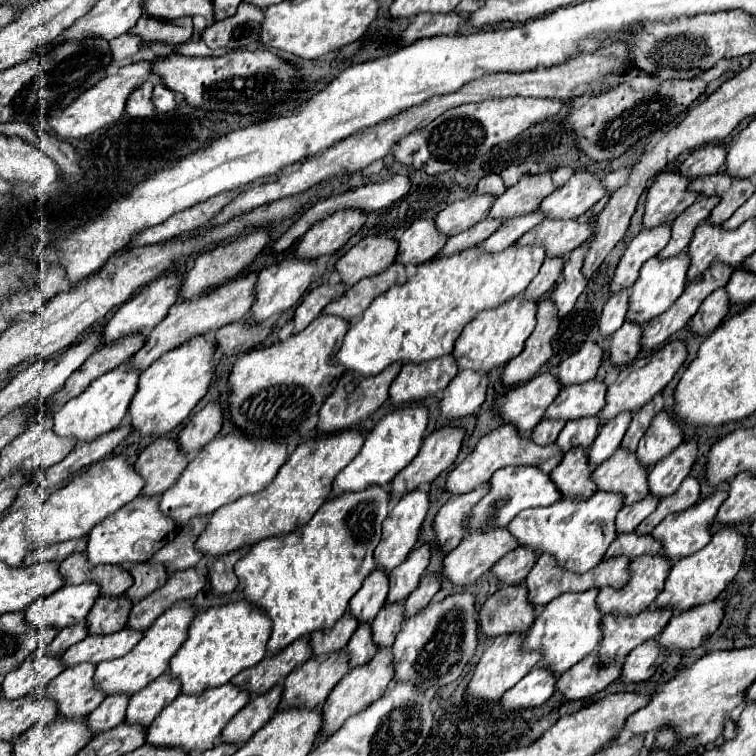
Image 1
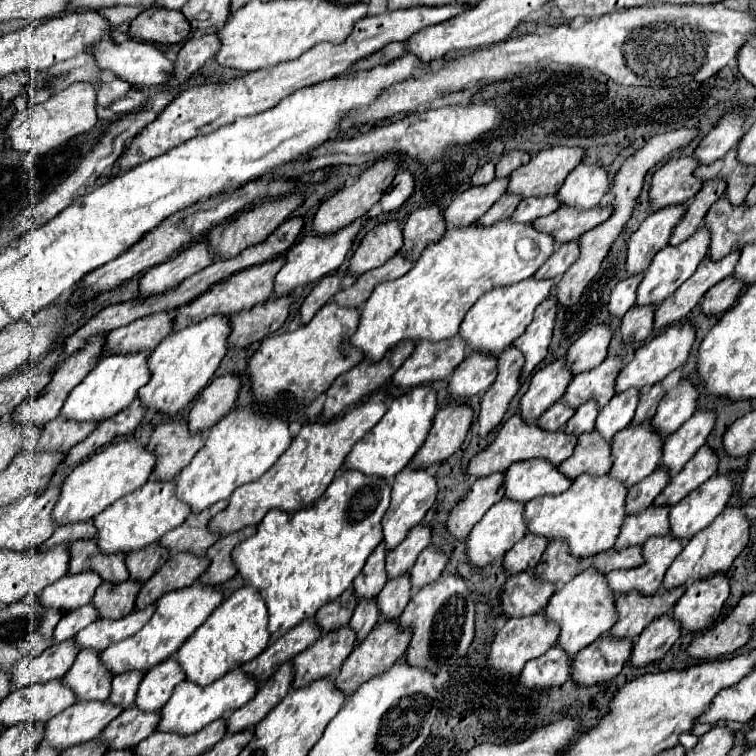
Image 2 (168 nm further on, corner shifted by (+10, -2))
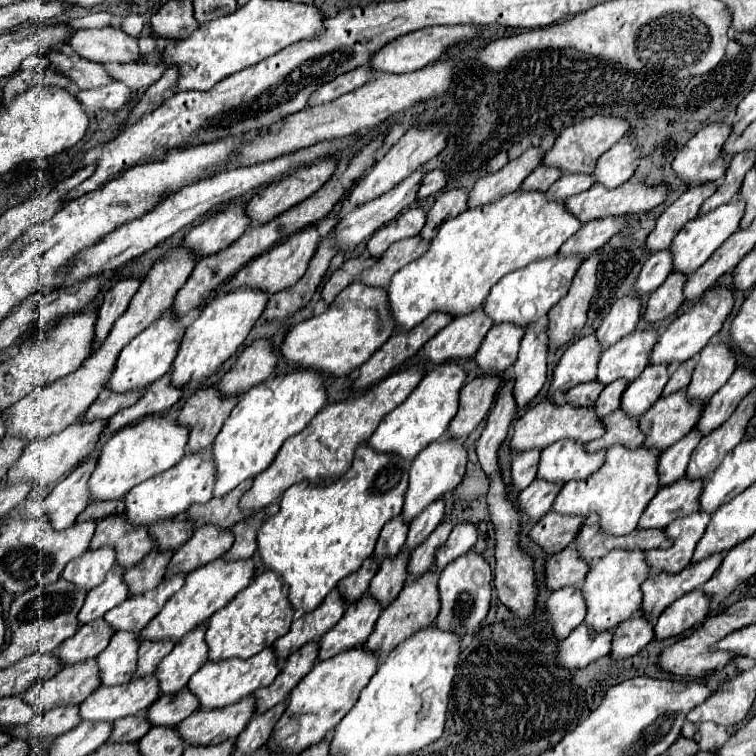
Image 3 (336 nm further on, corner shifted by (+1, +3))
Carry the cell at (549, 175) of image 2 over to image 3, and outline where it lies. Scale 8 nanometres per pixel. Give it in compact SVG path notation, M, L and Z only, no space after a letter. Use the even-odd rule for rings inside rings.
M594 115L590 119L584 119L582 123L570 125L560 133L554 147L546 153L544 163L554 165L566 173L592 173L594 163L600 159L602 153L606 153L614 143L618 143L630 129L630 121L624 117L612 117L612 115Z

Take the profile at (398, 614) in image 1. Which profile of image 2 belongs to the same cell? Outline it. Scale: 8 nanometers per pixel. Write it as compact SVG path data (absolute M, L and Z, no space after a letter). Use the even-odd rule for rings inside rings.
M401 576L397 580L387 580L385 588L379 592L379 596L375 600L377 600L377 608L379 608L381 616L385 620L393 622L401 616L409 598L411 598L409 576Z

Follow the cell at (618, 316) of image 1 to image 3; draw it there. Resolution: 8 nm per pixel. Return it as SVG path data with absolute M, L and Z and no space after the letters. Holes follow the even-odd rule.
M670 249L652 253L640 271L640 277L636 281L636 293L646 295L656 291L672 271L674 271L674 263L670 259Z

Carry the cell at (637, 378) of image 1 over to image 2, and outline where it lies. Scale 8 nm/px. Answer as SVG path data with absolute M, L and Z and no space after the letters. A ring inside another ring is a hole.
M675 324L667 330L663 330L651 342L637 348L633 360L619 372L619 376L615 380L615 394L625 392L627 388L637 388L637 390L643 390L645 386L651 388L659 380L663 380L669 372L673 372L673 370L677 370L679 366L685 364L693 342L695 342L695 328L691 324Z

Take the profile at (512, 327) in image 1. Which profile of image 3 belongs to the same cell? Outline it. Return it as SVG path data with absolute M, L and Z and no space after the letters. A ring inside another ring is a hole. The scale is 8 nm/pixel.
M552 255L550 259L536 259L530 267L522 267L520 271L512 271L502 277L490 291L484 311L494 323L510 321L514 325L530 325L544 317L570 289L570 283L582 265L582 255Z

